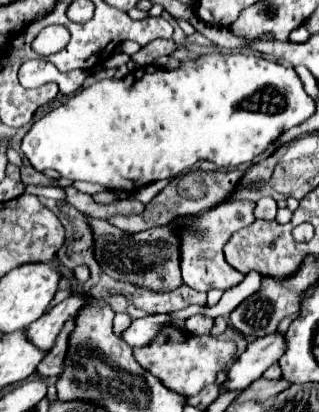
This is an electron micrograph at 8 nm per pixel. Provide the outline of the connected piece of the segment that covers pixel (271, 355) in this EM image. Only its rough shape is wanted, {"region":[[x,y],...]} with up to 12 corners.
{"region":[[278,331],[250,341],[224,385],[230,391],[260,379],[286,351]]}

